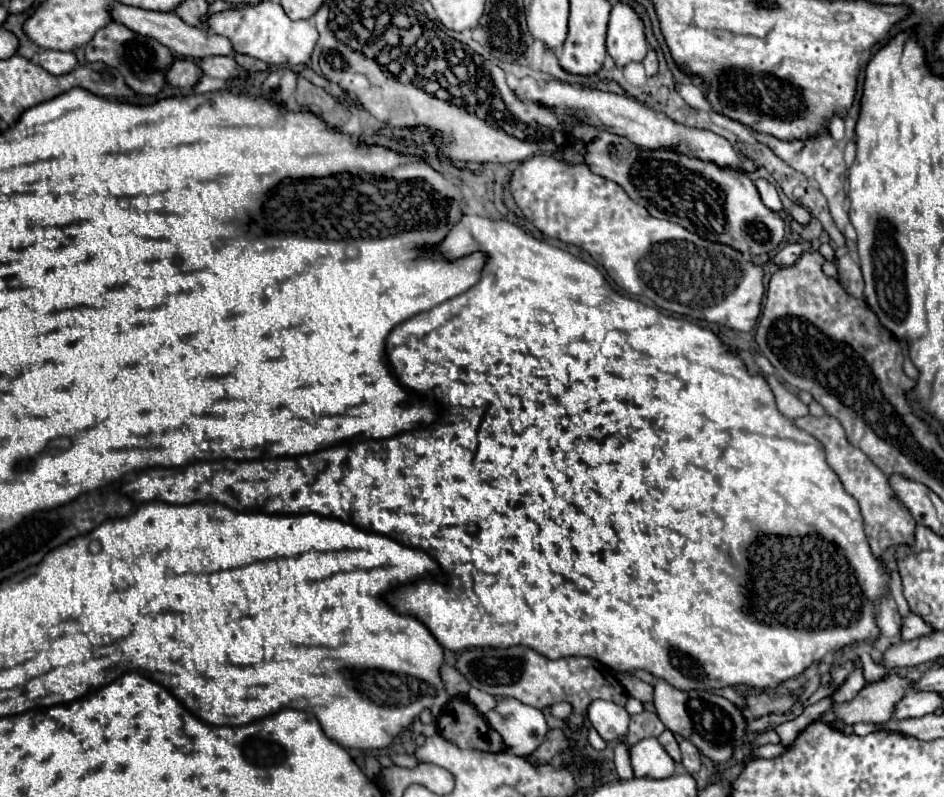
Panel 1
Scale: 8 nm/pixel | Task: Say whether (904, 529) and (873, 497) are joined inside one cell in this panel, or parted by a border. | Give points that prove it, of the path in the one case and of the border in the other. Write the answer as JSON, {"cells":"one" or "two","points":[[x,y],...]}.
{"cells":"one","points":[[897,511]]}

